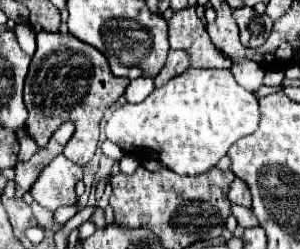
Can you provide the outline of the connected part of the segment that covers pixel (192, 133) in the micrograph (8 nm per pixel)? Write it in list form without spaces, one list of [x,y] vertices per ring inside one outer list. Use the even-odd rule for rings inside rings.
[[[187,68],[183,74],[169,80],[165,86],[153,90],[139,104],[123,104],[119,106],[105,124],[107,140],[117,144],[125,154],[135,156],[139,162],[143,160],[159,160],[169,170],[195,176],[199,172],[207,172],[213,168],[227,150],[243,136],[255,132],[259,126],[259,104],[253,92],[239,86],[231,74],[231,70],[207,70],[207,68]]]

